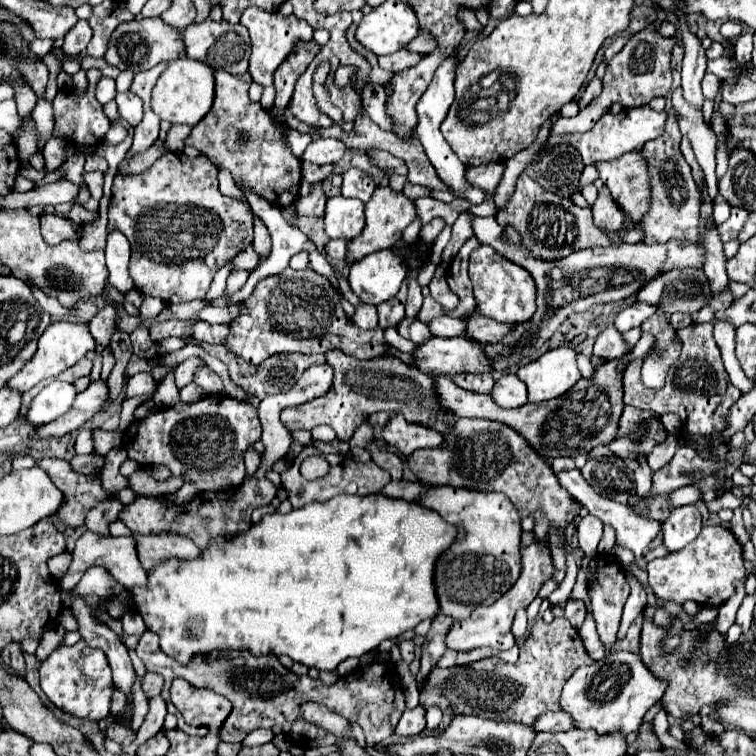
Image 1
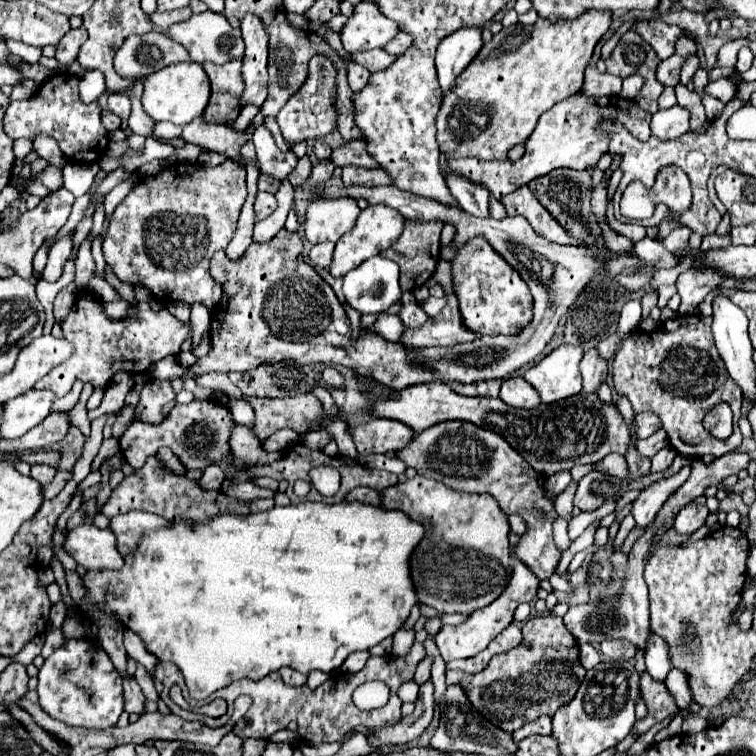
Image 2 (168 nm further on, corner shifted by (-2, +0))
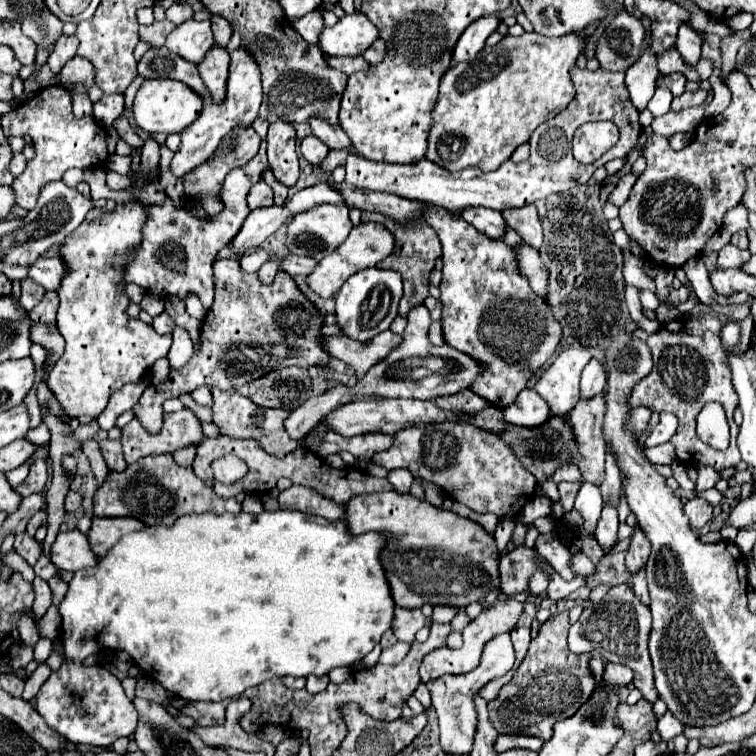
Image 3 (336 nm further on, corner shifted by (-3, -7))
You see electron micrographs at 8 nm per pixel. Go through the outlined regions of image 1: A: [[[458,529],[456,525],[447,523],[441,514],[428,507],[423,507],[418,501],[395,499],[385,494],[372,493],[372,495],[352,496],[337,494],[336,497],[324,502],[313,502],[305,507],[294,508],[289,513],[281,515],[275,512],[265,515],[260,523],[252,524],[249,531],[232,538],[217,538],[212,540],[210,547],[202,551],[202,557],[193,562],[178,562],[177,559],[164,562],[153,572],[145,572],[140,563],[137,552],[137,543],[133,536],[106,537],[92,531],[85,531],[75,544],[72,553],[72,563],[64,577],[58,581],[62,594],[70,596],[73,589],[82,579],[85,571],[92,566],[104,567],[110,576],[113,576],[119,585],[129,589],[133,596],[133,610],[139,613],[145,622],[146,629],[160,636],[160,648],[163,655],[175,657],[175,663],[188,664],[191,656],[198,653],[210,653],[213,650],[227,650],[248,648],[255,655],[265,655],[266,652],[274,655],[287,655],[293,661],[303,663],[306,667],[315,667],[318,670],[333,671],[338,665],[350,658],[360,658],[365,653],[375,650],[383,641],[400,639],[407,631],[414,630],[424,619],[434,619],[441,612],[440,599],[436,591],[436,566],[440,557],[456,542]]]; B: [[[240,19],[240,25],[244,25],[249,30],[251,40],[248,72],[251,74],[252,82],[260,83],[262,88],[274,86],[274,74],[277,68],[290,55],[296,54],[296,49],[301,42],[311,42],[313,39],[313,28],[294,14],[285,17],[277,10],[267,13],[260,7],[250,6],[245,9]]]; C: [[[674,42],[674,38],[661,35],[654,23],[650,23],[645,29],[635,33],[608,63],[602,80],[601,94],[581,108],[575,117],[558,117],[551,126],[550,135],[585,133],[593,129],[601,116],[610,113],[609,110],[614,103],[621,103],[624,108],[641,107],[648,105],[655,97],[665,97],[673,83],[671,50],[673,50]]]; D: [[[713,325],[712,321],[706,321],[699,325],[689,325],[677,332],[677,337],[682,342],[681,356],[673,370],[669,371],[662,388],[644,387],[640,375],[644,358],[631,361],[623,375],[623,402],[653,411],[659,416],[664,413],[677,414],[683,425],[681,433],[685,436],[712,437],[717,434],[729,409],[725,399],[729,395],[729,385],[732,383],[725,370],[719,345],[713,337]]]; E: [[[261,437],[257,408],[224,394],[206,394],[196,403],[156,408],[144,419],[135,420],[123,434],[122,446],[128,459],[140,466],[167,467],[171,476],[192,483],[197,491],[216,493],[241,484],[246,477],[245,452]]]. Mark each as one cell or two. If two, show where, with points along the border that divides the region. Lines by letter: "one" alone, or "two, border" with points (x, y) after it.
A: two, border (148, 572), (146, 586), (135, 586), (129, 589)
B: one
C: one
D: one
E: one

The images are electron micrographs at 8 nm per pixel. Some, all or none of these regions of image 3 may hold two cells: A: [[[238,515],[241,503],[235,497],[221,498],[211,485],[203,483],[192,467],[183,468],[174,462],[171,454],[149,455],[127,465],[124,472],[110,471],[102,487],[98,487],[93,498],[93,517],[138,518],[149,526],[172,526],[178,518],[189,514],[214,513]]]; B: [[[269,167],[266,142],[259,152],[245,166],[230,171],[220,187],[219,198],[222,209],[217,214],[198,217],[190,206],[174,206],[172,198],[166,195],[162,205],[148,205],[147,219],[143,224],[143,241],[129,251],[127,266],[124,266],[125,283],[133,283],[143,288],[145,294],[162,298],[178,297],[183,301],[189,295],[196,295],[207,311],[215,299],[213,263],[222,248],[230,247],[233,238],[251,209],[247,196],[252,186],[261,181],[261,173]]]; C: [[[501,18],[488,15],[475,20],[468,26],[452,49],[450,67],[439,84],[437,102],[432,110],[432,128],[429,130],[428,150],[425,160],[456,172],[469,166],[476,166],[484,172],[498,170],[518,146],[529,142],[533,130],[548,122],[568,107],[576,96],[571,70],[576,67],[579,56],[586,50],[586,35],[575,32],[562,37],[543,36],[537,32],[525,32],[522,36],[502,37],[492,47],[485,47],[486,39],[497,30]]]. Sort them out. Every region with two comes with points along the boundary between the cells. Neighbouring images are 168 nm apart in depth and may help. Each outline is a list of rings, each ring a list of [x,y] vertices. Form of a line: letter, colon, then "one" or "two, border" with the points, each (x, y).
A: one
B: one
C: two, border (485, 47), (470, 61), (460, 62), (450, 67)

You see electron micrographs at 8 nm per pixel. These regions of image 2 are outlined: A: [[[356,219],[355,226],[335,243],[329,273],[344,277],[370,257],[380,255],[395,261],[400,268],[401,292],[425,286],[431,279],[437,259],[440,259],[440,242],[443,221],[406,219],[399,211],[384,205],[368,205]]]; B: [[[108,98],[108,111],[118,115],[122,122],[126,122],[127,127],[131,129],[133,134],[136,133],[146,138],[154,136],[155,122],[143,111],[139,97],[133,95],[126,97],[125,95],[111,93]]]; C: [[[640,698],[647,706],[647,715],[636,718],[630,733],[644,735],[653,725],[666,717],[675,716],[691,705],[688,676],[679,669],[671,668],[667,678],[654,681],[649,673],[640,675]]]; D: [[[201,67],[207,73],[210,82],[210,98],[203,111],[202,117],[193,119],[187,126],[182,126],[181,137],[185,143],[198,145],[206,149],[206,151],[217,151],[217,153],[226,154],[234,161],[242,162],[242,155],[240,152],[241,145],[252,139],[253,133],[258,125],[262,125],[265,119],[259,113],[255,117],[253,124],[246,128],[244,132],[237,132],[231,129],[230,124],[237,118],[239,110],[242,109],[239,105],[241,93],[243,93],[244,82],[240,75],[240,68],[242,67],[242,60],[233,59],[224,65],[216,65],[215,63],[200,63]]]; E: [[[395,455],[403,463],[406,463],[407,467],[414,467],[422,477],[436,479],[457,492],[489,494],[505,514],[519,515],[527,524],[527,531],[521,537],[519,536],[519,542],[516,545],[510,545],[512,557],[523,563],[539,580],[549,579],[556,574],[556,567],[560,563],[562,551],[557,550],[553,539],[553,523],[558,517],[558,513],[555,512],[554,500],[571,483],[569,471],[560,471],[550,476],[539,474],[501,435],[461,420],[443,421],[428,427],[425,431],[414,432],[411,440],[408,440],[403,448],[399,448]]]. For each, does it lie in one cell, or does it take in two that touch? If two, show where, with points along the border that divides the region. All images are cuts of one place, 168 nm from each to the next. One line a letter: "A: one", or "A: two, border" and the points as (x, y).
A: two, border (404, 218), (402, 231), (396, 241), (389, 248), (379, 253)
B: two, border (129, 97), (130, 112), (128, 119), (125, 121)
C: two, border (664, 680), (665, 689), (674, 704), (680, 709)
D: two, border (202, 117), (207, 122), (229, 125)
E: two, border (546, 476), (542, 482), (543, 493), (553, 500)

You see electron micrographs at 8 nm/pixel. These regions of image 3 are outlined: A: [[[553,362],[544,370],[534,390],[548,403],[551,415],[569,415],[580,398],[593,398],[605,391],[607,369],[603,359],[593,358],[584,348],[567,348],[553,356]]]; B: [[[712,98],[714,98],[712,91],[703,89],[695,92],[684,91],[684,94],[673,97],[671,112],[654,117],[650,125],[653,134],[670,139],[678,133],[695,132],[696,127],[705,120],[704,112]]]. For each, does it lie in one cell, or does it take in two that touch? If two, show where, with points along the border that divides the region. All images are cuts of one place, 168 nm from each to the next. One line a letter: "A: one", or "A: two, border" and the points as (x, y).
A: two, border (592, 357), (580, 374), (578, 394), (580, 397)
B: two, border (707, 91), (704, 100), (698, 105), (685, 107), (678, 111), (671, 111)

